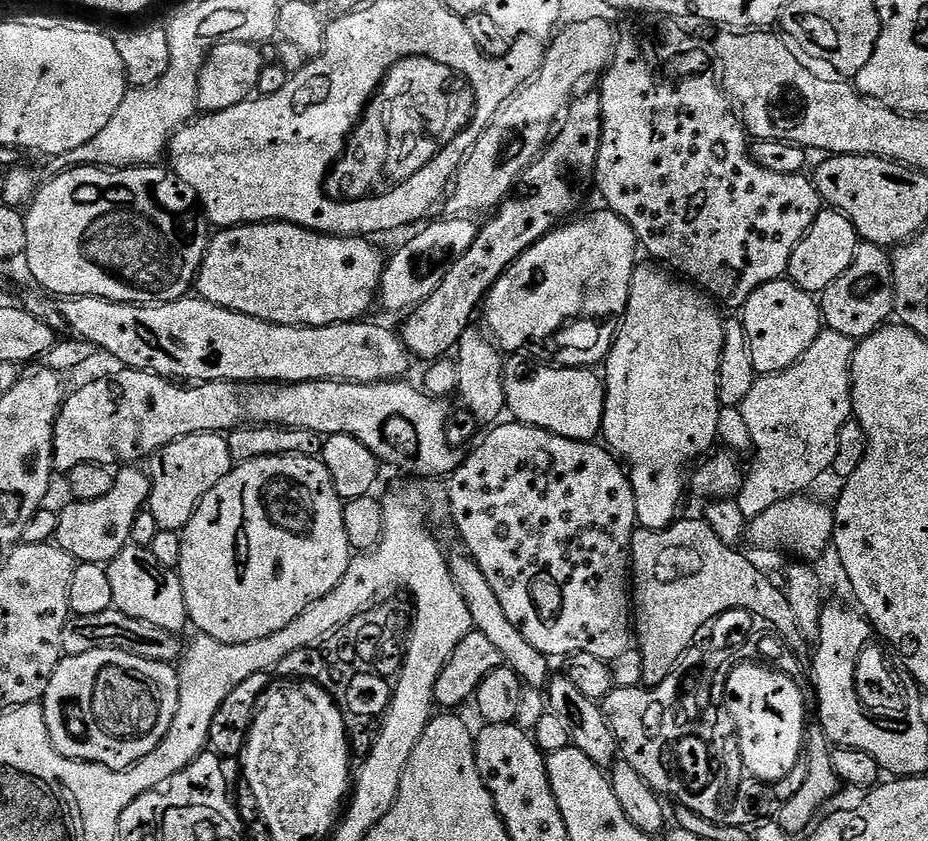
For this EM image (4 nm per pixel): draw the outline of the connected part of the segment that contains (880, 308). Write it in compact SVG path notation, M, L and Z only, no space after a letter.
M857 243L854 250L854 262L850 262L846 274L841 274L839 278L834 278L834 282L830 282L830 286L826 286L826 290L819 293L818 303L823 323L827 327L833 328L838 334L846 334L854 342L863 341L864 337L880 331L885 324L889 323L895 306L892 256L878 244Z

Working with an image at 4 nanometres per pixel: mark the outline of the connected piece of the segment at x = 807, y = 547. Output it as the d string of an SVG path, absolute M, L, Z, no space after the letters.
M801 494L778 502L749 523L748 538L762 548L780 548L804 562L815 562L834 538L836 514L824 504Z

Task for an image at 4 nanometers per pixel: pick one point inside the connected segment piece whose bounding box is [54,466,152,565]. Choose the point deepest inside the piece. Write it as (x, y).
(93, 531)

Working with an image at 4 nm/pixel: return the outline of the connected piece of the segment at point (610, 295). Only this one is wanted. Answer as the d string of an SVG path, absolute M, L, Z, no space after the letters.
M603 211L592 212L573 224L565 223L559 230L553 230L542 237L534 246L527 248L508 267L507 272L503 272L484 297L482 316L484 312L484 320L489 328L487 331L505 353L516 354L527 349L532 337L545 336L545 333L552 332L557 324L575 313L585 302L591 312L616 312L619 309L623 313L627 310L632 272L638 263L638 241L632 227L617 212Z

